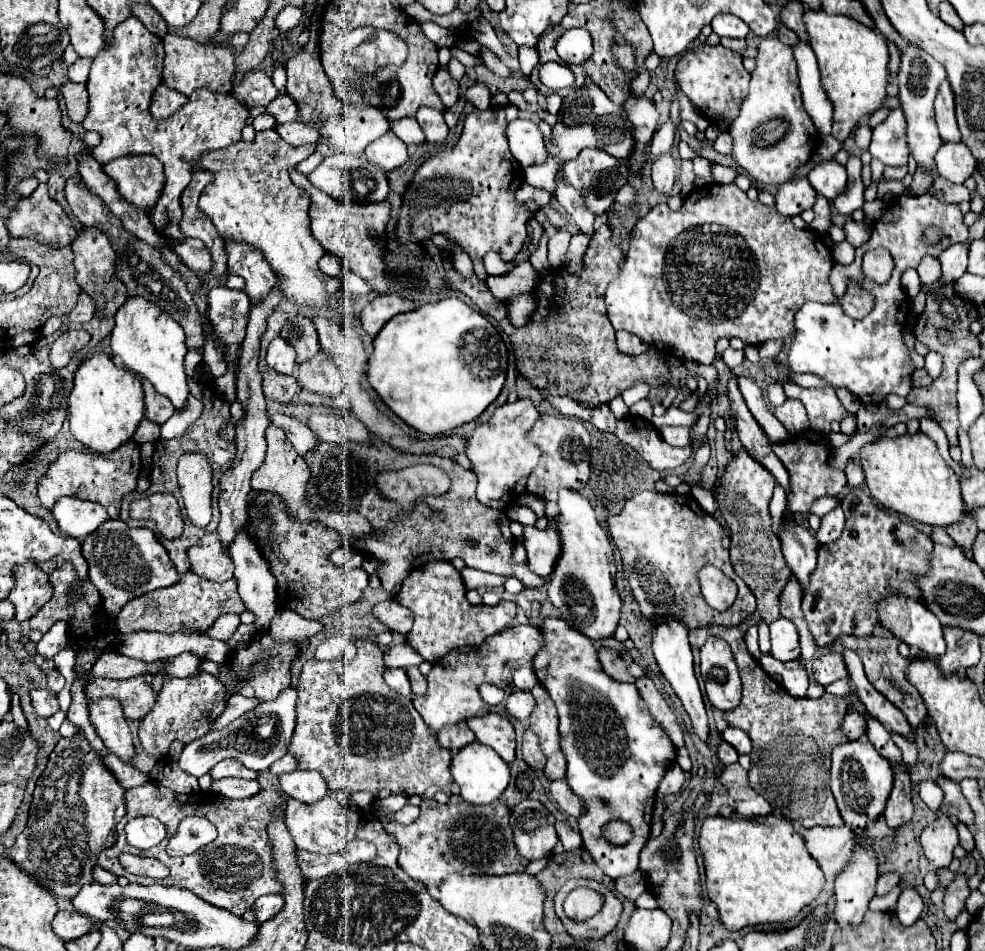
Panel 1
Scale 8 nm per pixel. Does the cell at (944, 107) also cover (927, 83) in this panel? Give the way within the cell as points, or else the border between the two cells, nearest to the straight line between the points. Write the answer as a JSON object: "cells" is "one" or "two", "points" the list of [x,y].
{"cells":"two","points":[[942,144],[942,139],[936,122],[934,102],[937,98],[940,86],[942,86],[942,84],[947,80]]}

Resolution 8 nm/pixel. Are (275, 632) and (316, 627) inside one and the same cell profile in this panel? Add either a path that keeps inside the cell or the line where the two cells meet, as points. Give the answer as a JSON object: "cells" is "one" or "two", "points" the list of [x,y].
{"cells":"one","points":[[295,632]]}

